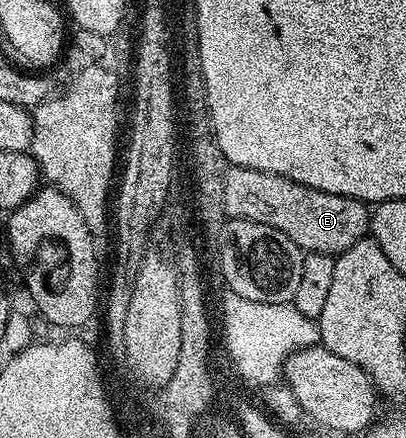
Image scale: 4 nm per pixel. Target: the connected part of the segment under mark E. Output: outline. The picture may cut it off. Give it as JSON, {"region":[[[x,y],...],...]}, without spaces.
{"region":[[[231,166],[223,178],[227,194],[227,217],[243,218],[268,224],[288,236],[303,252],[311,254],[343,254],[356,240],[370,234],[371,207],[367,203],[308,188],[288,176],[264,172],[247,166]]]}

